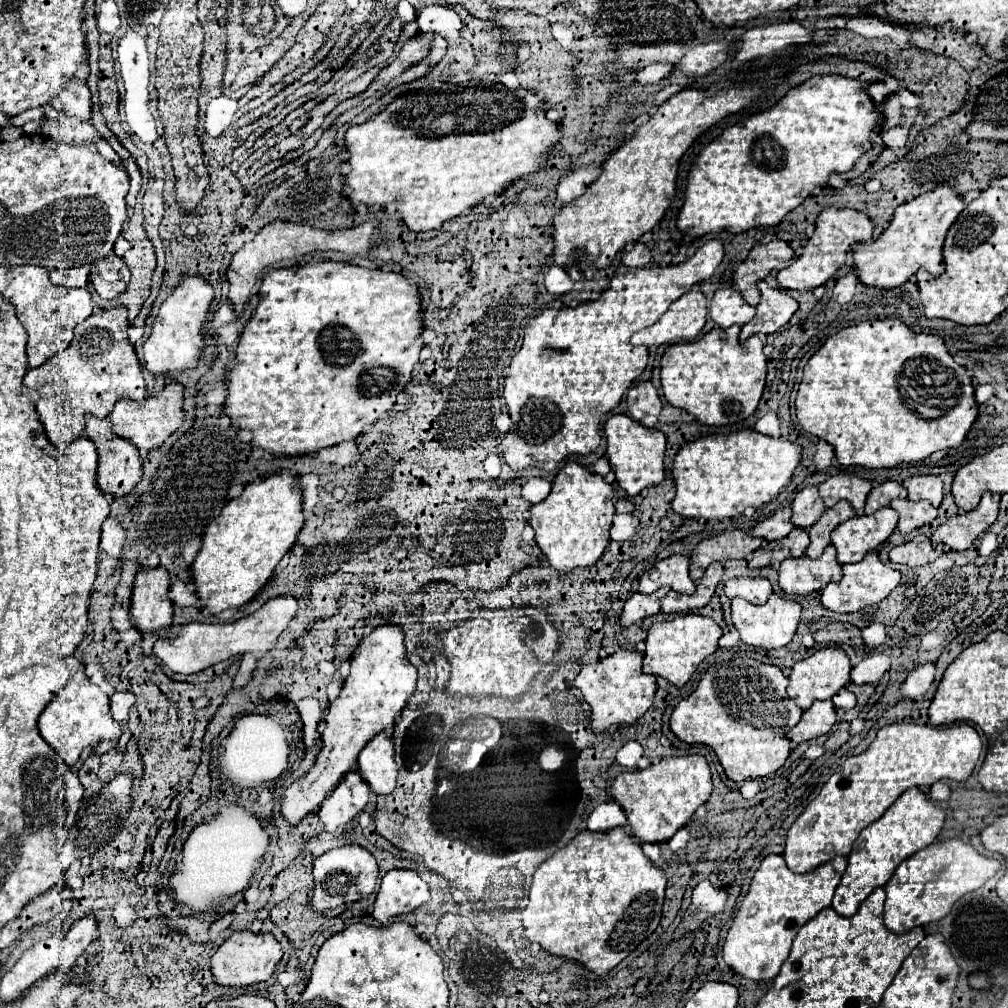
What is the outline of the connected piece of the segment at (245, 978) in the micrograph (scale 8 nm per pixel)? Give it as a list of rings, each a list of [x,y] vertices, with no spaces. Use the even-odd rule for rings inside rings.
[[[240,930],[226,938],[212,956],[212,976],[220,986],[250,986],[268,980],[280,960],[282,948],[272,934],[254,934],[250,930]]]

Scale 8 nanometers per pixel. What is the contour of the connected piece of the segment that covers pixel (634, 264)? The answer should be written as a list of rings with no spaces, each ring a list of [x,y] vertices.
[[[636,242],[634,246],[630,246],[624,254],[622,254],[622,262],[630,268],[640,268],[640,266],[646,266],[650,262],[650,250],[642,244],[642,242]]]

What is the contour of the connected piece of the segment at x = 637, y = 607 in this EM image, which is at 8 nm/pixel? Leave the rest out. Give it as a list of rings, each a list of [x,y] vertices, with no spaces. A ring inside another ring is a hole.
[[[634,592],[624,604],[624,610],[620,614],[620,624],[630,626],[630,624],[634,624],[646,616],[654,616],[658,612],[660,612],[660,598],[656,594]]]

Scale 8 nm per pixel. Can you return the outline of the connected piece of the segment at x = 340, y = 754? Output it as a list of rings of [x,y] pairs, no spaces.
[[[378,626],[366,636],[352,656],[350,674],[340,690],[340,696],[330,704],[326,714],[326,730],[322,732],[322,750],[316,756],[314,766],[294,780],[280,798],[280,812],[288,824],[296,826],[308,814],[320,810],[326,796],[340,784],[340,780],[356,768],[360,750],[384,728],[396,722],[396,714],[416,690],[416,668],[406,658],[404,632],[398,626]]]

